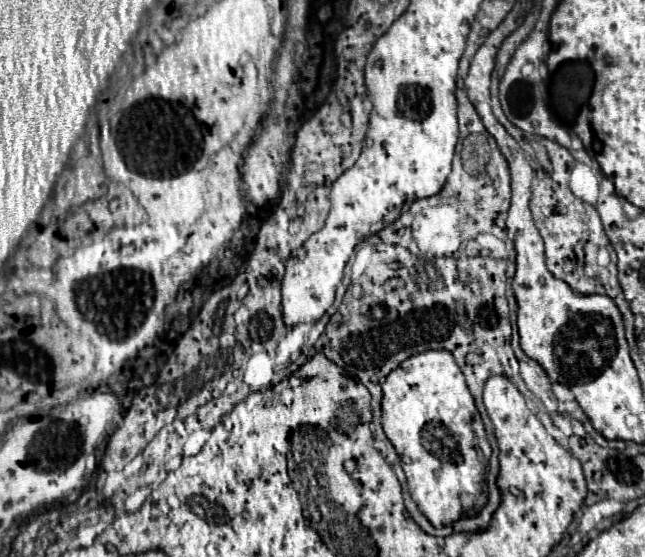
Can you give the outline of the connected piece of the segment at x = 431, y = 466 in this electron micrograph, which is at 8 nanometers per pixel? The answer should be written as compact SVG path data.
M428 349L422 353L416 353L402 361L398 369L390 371L384 385L382 385L384 397L382 397L382 427L390 443L394 445L396 453L400 455L402 469L408 479L408 489L412 499L416 501L418 509L428 517L428 521L434 527L450 525L456 519L464 515L462 507L462 495L474 495L476 505L486 503L486 489L482 489L482 465L478 459L476 447L484 447L484 453L488 451L488 441L484 433L482 419L474 407L474 399L466 387L464 375L460 367L454 361L454 355L450 351L436 351Z

